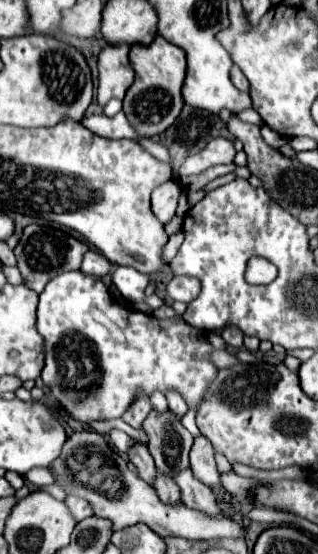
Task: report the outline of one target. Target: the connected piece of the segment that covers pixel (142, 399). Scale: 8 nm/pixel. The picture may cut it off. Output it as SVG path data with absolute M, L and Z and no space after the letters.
M136 395L136 401L132 401L132 405L128 407L128 411L122 415L122 419L132 425L134 429L140 429L142 427L142 421L146 419L146 415L150 413L152 405L150 405L150 399L146 395Z

